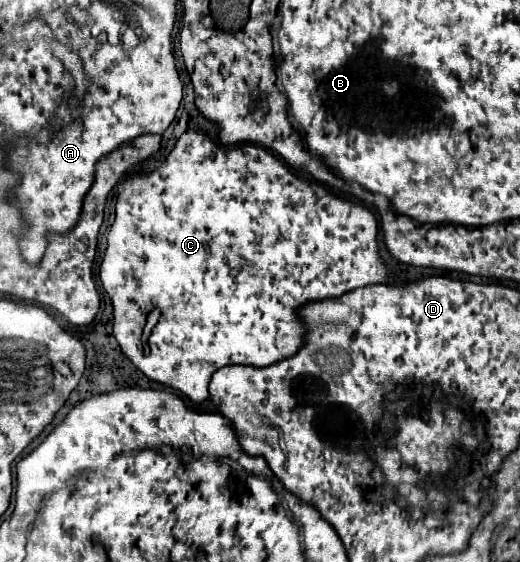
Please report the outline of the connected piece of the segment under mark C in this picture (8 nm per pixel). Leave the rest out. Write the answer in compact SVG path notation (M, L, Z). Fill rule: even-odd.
M188 129L182 133L174 145L174 149L168 153L168 157L150 173L144 175L128 176L119 185L116 199L116 219L114 225L108 231L108 247L106 255L100 267L100 279L104 283L104 289L112 301L114 307L114 337L118 339L122 353L152 381L158 381L162 385L168 385L192 401L200 403L210 397L208 393L208 383L212 373L218 367L226 365L252 365L252 367L268 367L274 365L282 359L288 359L296 355L304 341L306 341L306 325L300 319L298 311L310 303L310 301L324 301L324 299L334 299L342 297L344 293L364 287L364 285L374 285L374 283L398 283L392 275L390 269L384 265L380 257L380 245L378 245L378 219L376 215L364 207L362 203L354 203L332 189L320 185L318 181L292 173L288 165L278 159L274 153L266 151L260 145L254 143L242 143L242 145L220 145L214 143L206 133ZM152 309L160 309L160 321L154 327L154 333L148 339L148 353L144 353L144 345L140 339L140 331L144 329L144 319Z

